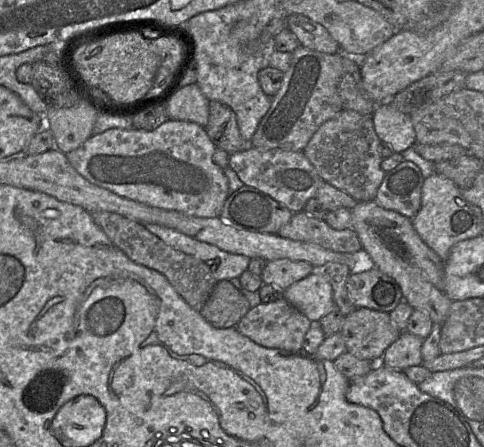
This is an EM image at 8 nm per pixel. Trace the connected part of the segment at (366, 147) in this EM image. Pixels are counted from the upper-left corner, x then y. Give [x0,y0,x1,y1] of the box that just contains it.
[302,109,386,202]

